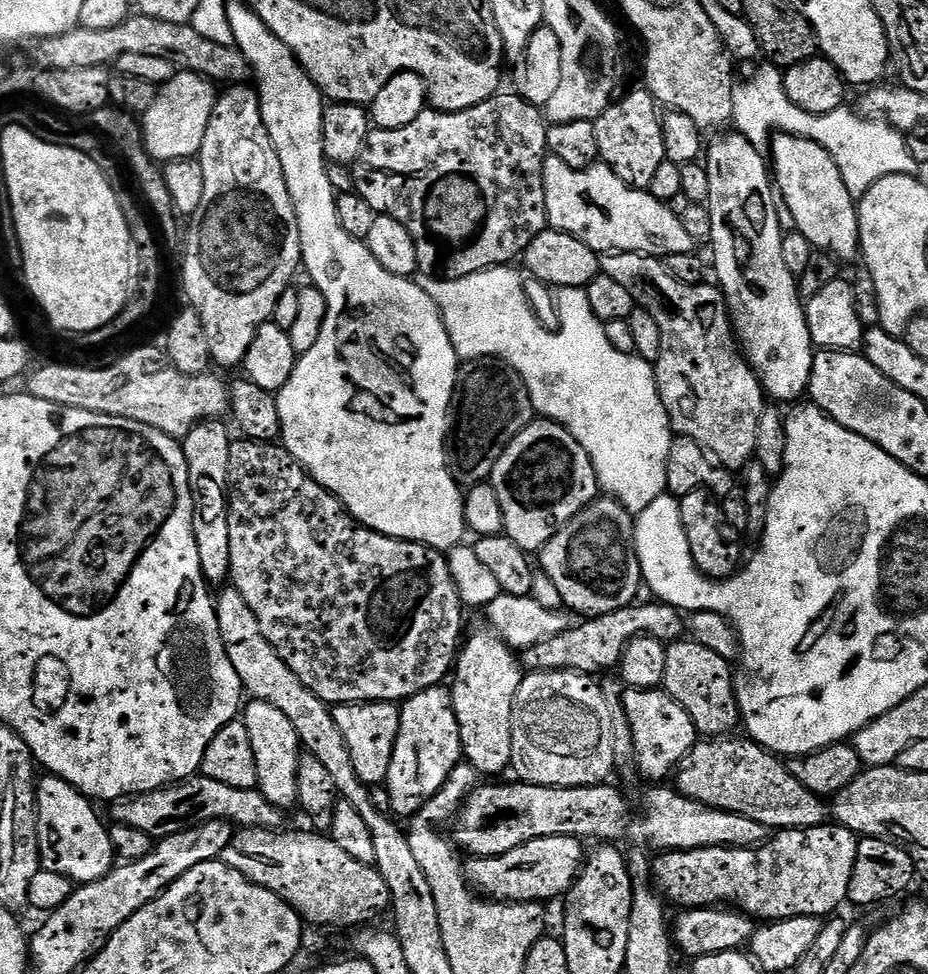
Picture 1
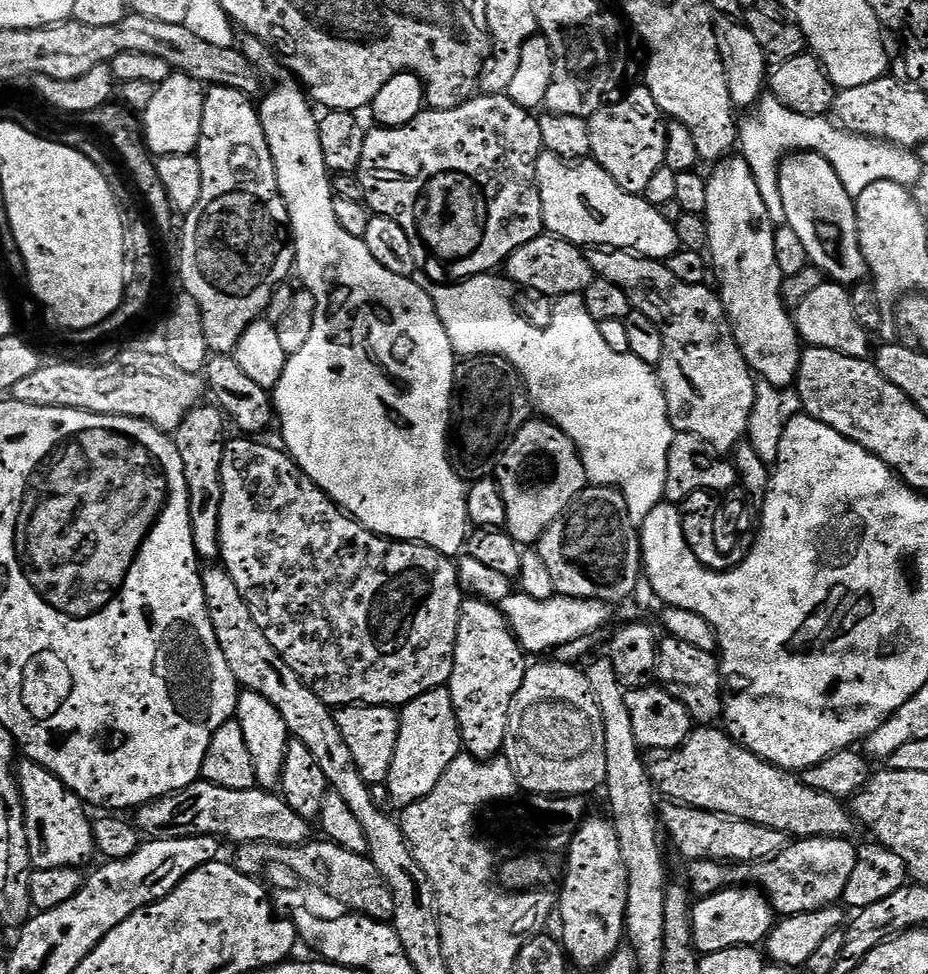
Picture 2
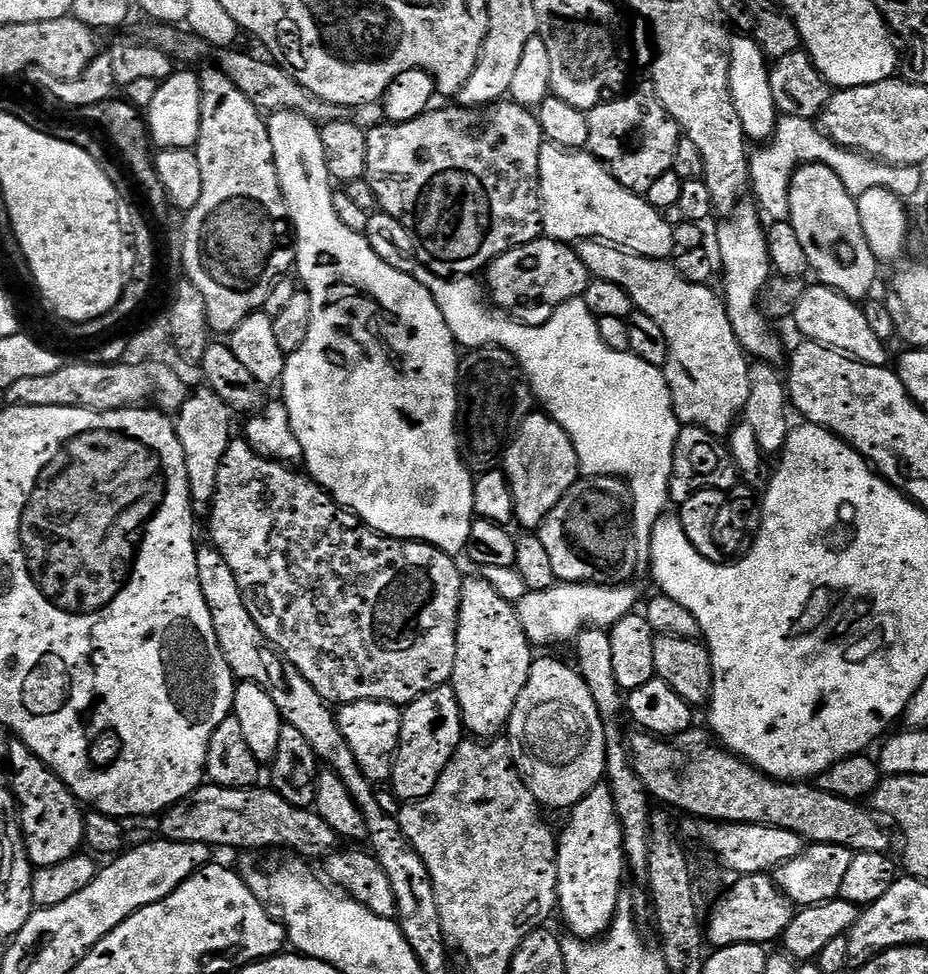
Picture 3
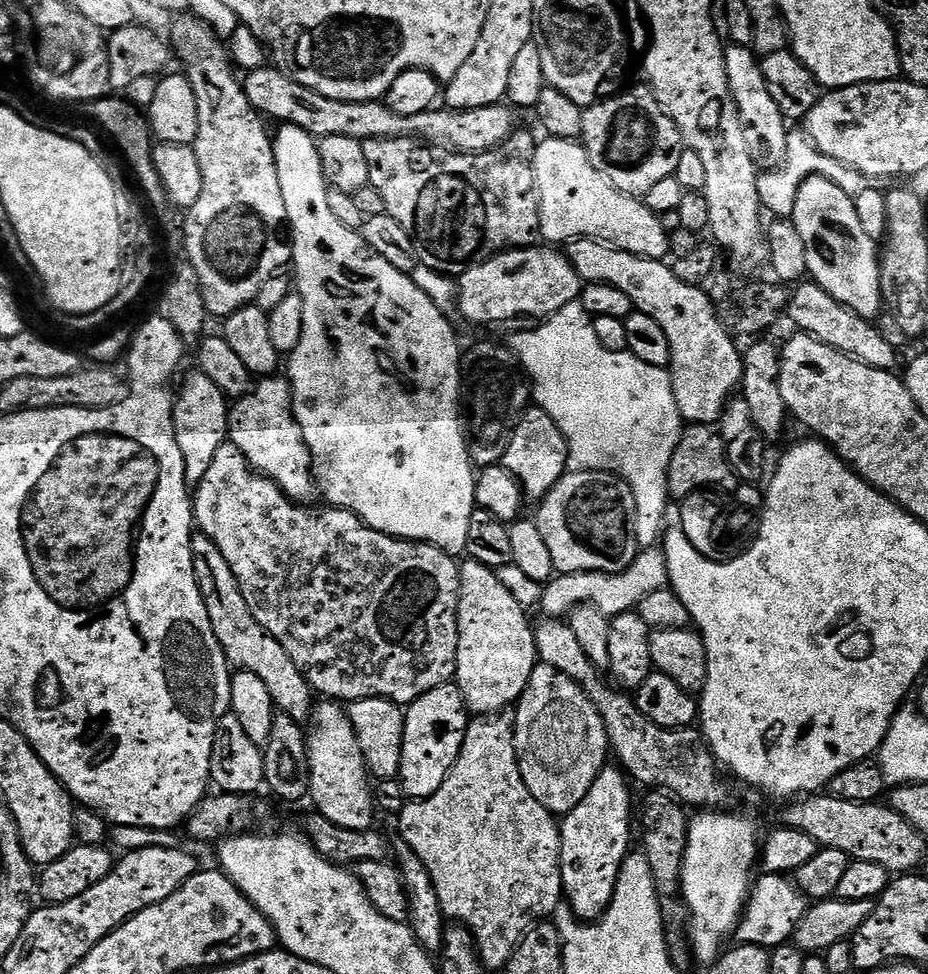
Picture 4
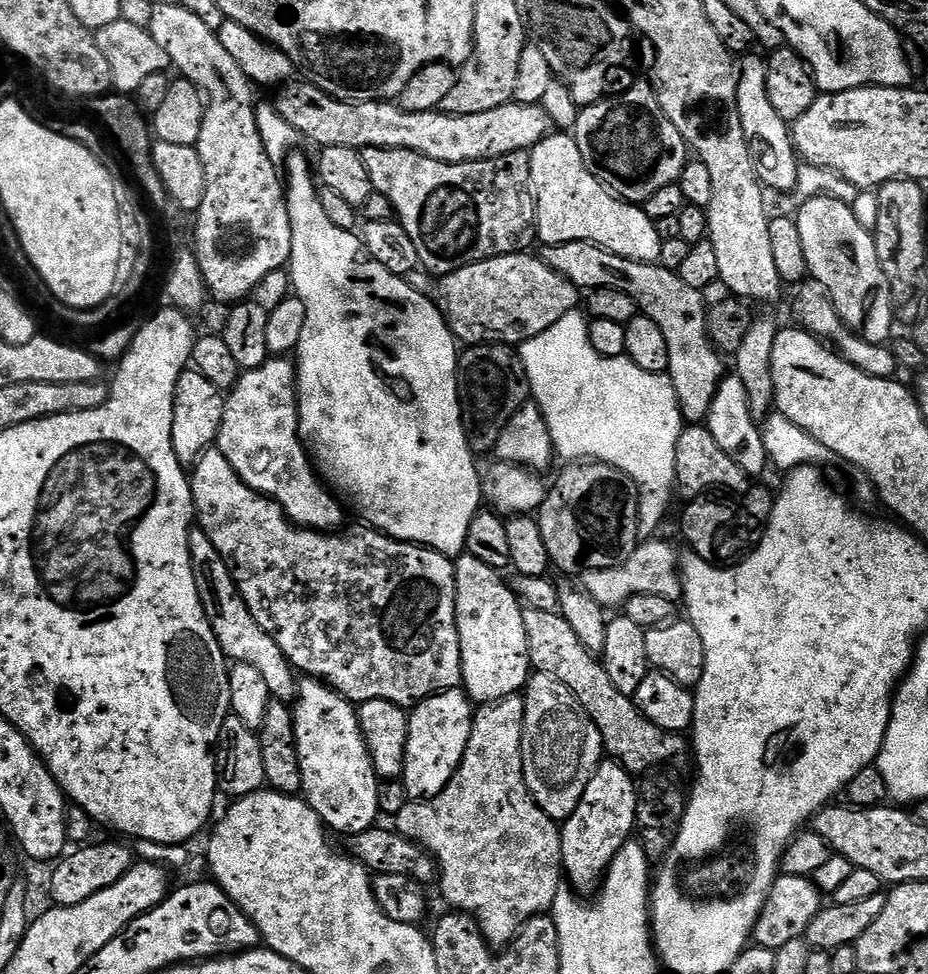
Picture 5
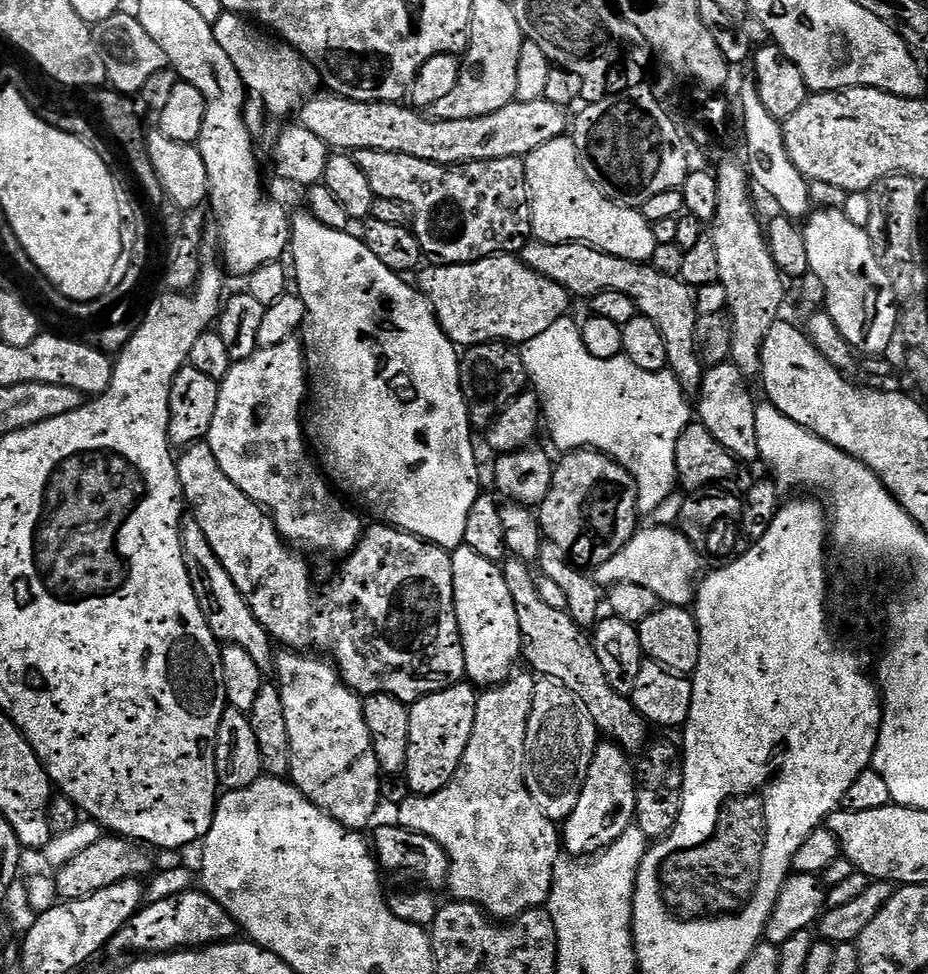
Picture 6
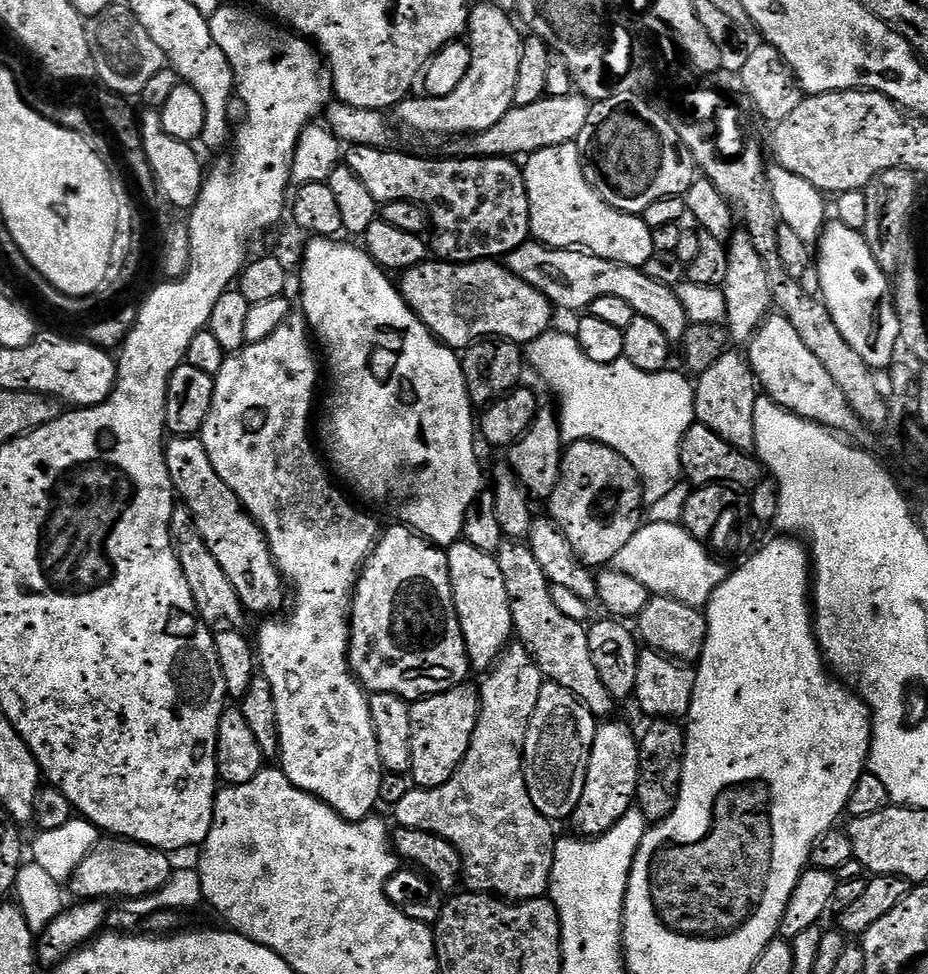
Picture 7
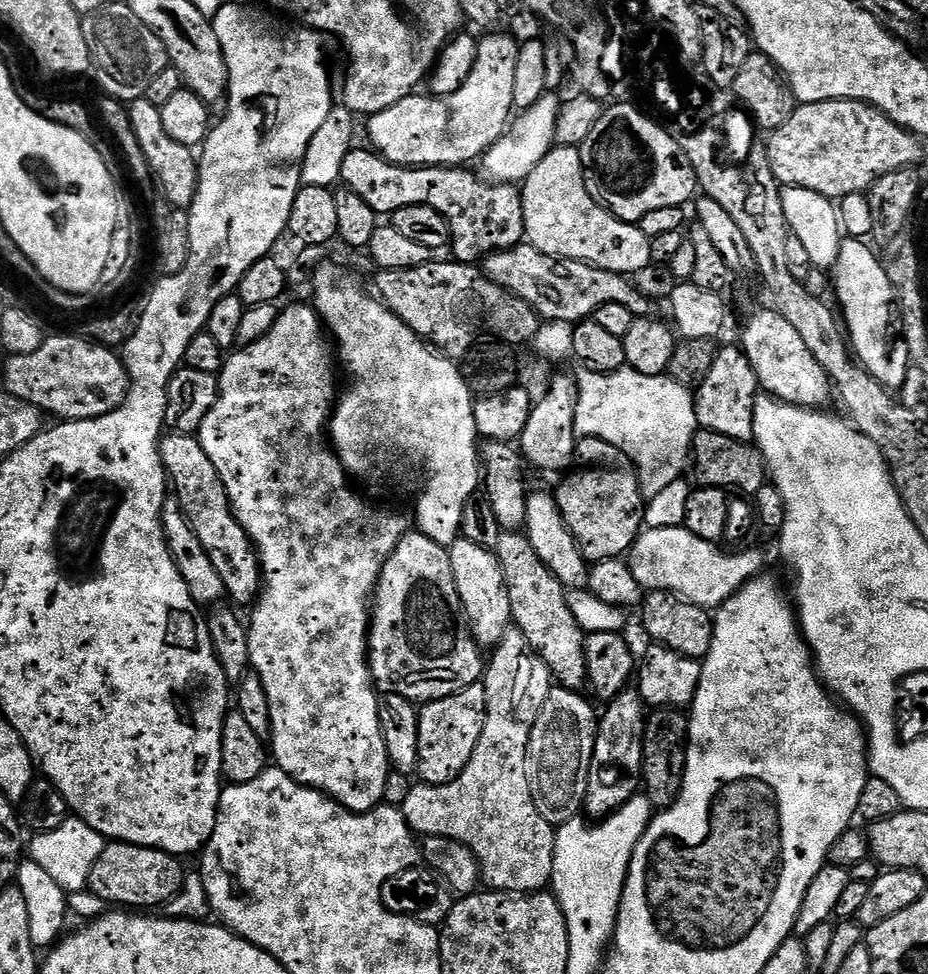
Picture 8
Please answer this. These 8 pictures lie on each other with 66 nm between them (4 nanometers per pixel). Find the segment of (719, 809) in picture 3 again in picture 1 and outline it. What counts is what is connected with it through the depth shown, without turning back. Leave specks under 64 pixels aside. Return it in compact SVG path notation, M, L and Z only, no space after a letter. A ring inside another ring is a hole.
M700 738L687 752L674 773L674 787L686 798L702 802L711 808L721 808L734 814L742 814L746 818L754 818L754 822L762 822L770 830L786 828L813 828L819 824L827 824L830 820L830 808L821 797L815 796L794 774L788 772L787 763L781 757L760 747L755 740L732 740L736 738Z

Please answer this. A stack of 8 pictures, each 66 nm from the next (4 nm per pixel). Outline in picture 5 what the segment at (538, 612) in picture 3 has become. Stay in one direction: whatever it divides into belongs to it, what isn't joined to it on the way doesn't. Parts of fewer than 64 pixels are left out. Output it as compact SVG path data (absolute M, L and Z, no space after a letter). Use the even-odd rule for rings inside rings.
M648 538L637 543L636 547L612 568L599 568L589 572L579 573L578 584L595 600L603 604L605 609L622 606L634 594L658 594L673 602L681 599L680 570L678 567L678 552L675 552L661 538Z

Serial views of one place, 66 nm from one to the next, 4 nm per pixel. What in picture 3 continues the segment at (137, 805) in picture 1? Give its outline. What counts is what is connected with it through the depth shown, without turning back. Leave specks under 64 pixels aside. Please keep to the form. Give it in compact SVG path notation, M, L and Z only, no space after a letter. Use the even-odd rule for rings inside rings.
M205 782L182 802L159 817L159 835L166 840L206 844L220 848L289 848L289 853L309 861L320 860L337 851L340 835L312 808L290 806L286 798L268 786L223 788Z

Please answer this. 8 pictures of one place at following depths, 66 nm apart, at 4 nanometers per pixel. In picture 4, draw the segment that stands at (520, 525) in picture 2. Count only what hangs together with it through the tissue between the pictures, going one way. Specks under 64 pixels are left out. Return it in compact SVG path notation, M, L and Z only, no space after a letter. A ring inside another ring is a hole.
M532 406L512 429L502 464L515 474L529 501L542 501L569 471L568 443L564 437L565 432L558 430L556 422L557 417L553 413L544 412L539 406Z

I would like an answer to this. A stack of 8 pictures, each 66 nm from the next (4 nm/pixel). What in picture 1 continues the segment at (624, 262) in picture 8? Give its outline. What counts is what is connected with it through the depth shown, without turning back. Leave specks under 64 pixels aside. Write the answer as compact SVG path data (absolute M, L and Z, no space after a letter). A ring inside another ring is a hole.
M549 155L544 162L544 189L549 225L586 242L598 253L643 252L663 258L693 251L690 234L686 234L680 218L670 212L665 201L655 200L645 189L631 188L603 162L576 172Z

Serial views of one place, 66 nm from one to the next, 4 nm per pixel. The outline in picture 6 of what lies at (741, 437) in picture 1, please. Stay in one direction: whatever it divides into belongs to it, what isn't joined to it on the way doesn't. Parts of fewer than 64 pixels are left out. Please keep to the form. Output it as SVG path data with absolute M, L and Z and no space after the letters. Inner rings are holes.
M533 239L524 245L522 259L538 274L561 284L573 297L591 298L611 288L629 296L636 304L637 313L649 316L658 330L662 330L662 338L666 338L668 368L676 375L685 393L699 393L702 365L694 342L694 326L698 315L696 297L693 289L683 280L675 275L664 275L647 263L623 260L599 252L590 244L547 244Z

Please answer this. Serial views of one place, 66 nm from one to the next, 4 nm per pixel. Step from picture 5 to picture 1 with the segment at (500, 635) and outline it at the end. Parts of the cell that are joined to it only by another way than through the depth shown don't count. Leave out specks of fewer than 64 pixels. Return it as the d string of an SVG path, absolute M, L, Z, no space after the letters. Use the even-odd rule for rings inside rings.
M491 631L467 640L456 657L452 684L450 680L452 705L460 727L460 750L481 777L496 778L512 763L512 707L522 679L522 664L517 653Z

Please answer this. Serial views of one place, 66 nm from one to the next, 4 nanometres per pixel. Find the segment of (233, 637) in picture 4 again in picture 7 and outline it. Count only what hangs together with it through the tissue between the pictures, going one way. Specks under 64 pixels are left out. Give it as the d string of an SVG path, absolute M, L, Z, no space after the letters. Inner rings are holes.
M178 506L172 515L172 538L176 549L176 557L182 566L182 574L186 578L186 586L190 586L190 594L194 594L194 602L201 620L213 630L236 630L241 627L246 609L238 598L234 586L230 586L230 578L218 566L214 554L210 554L210 546L202 542L202 534L198 534L198 526L190 514L190 510Z

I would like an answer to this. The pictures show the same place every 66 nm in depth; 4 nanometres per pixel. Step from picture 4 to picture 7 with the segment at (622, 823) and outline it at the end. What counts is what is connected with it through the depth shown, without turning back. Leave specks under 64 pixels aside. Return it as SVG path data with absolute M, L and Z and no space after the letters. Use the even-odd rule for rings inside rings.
M609 719L596 729L594 746L590 750L590 766L586 766L586 786L582 786L582 798L578 798L578 806L570 817L570 824L584 838L609 832L633 807L636 798L640 773L638 736L632 733L630 725L616 719Z

